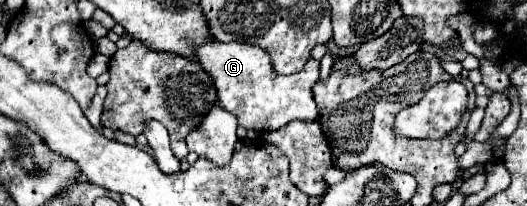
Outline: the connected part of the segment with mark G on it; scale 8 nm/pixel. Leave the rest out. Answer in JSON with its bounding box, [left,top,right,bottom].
[196,40,320,132]

